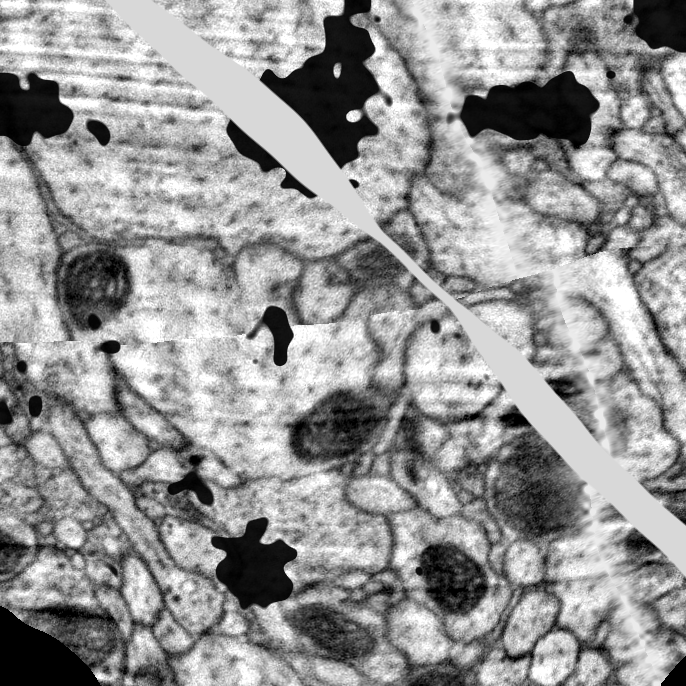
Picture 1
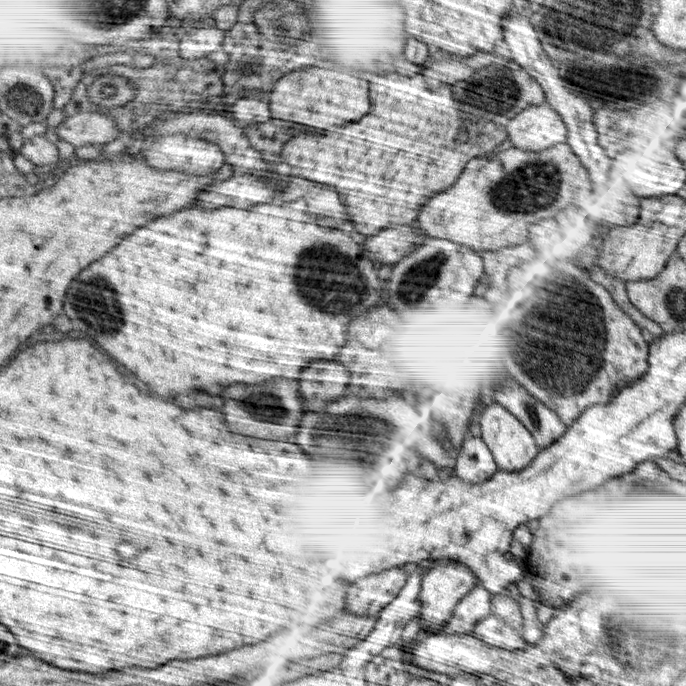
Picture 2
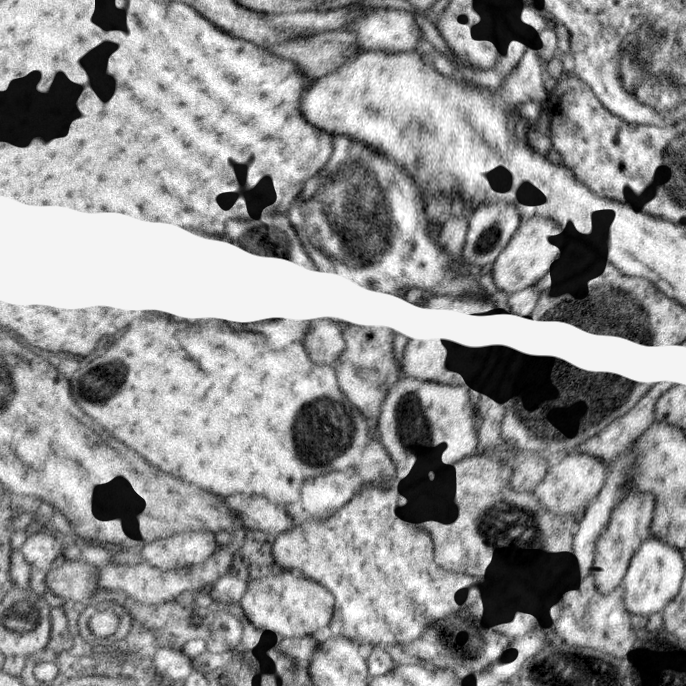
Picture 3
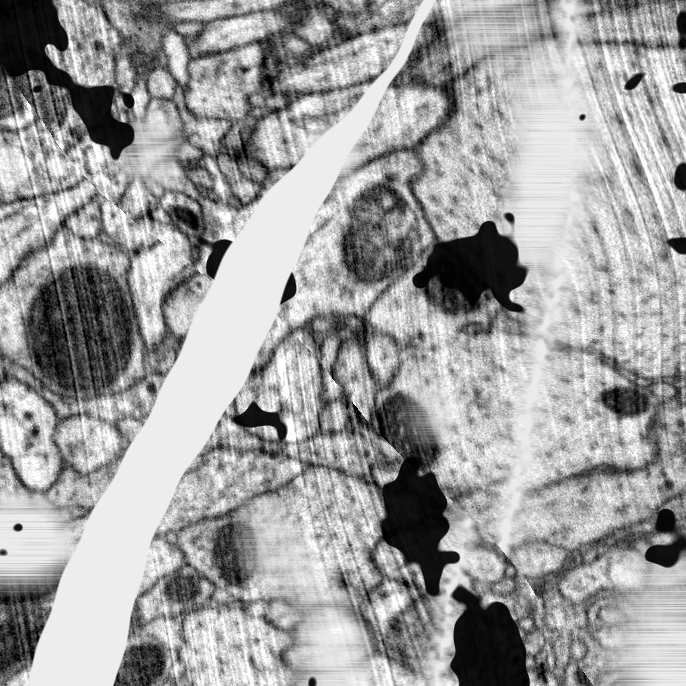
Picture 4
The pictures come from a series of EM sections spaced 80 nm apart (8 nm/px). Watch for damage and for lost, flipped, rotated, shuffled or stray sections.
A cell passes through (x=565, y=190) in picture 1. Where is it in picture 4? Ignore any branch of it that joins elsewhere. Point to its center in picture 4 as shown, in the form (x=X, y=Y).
(x=217, y=82)

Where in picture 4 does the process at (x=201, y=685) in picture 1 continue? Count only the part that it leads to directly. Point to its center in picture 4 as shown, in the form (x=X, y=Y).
(x=230, y=659)

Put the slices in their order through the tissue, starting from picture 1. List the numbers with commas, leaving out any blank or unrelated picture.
1, 2, 3, 4

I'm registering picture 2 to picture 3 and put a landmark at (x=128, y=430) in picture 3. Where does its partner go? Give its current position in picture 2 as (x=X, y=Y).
(x=122, y=257)

